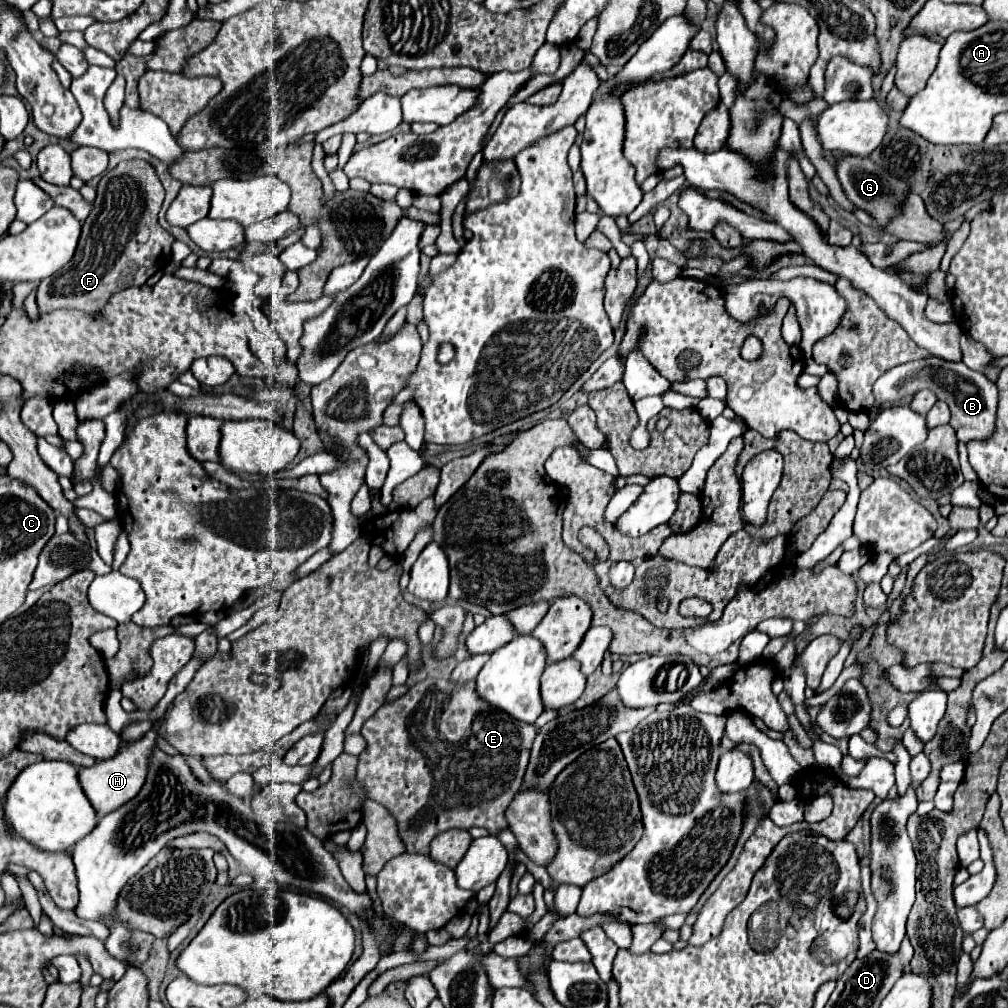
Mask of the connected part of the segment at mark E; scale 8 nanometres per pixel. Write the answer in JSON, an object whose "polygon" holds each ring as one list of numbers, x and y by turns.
{"polygon":[[426,678,400,698,382,704,362,726,362,736,368,748,358,756,358,784,366,798,376,800,396,818,406,852,426,856,430,840,444,830,484,826,490,834,496,834,508,826,504,810,522,786,530,748,536,738,536,726,518,722,510,714,480,700,474,680,466,682,466,686,458,686,446,678]]}

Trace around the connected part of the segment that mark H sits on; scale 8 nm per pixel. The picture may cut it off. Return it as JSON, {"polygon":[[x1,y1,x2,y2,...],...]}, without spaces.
{"polygon":[[157,721,150,732,142,738,136,740,134,746,122,748,114,758,110,760,102,760,96,766,90,768,78,768,78,780,82,790,88,794,86,798,90,798,90,804,94,806,98,816,106,816,114,810,118,810,122,804,130,802,142,788,144,780,146,780,146,768,148,768,148,756,150,756,150,748,154,746,162,721]]}

